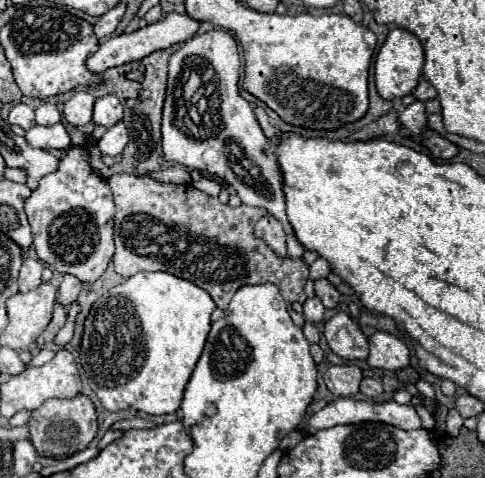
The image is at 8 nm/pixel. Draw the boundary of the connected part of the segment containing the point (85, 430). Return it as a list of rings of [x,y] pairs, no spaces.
[[[78,394],[70,400],[46,400],[40,408],[36,408],[28,422],[30,440],[40,456],[46,458],[68,458],[80,450],[84,450],[98,432],[96,422],[96,408],[92,400],[84,394]]]

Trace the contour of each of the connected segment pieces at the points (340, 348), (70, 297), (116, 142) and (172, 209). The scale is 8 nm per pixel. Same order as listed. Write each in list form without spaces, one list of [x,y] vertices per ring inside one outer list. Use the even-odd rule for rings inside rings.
[[[336,312],[324,328],[324,336],[334,354],[346,360],[366,360],[368,358],[368,338],[358,328],[358,324],[346,314]]]
[[[64,274],[64,280],[62,280],[60,288],[58,288],[56,300],[58,300],[62,306],[70,306],[70,304],[78,298],[80,290],[82,290],[82,282],[80,282],[76,276],[72,276],[72,274]]]
[[[118,122],[112,128],[108,128],[106,134],[98,140],[100,152],[108,156],[118,156],[126,148],[126,144],[128,144],[128,132],[124,122]]]
[[[114,174],[110,190],[116,202],[114,268],[130,278],[136,272],[168,272],[204,288],[218,308],[226,310],[234,292],[246,284],[272,282],[288,304],[304,302],[308,264],[302,258],[282,260],[254,234],[254,224],[266,216],[264,208],[240,204],[232,208],[192,184],[164,184],[150,176]]]

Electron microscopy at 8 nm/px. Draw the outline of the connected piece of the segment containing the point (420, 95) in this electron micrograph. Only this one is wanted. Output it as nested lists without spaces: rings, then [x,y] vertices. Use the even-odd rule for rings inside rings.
[[[420,78],[418,86],[416,86],[416,90],[414,90],[414,96],[416,96],[420,102],[428,102],[428,100],[436,98],[436,90],[432,88],[430,82],[426,82],[424,78]]]

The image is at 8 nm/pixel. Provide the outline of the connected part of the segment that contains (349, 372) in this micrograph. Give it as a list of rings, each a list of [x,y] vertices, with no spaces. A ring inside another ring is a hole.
[[[330,366],[326,370],[324,382],[328,390],[336,396],[352,396],[358,392],[362,382],[362,370],[358,366]]]

